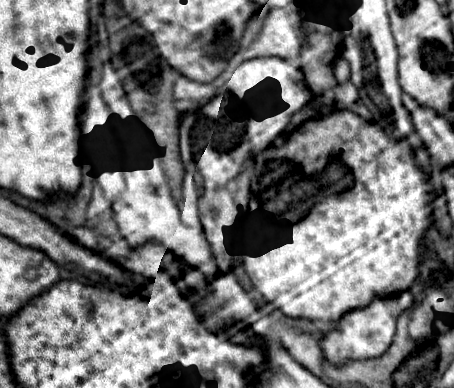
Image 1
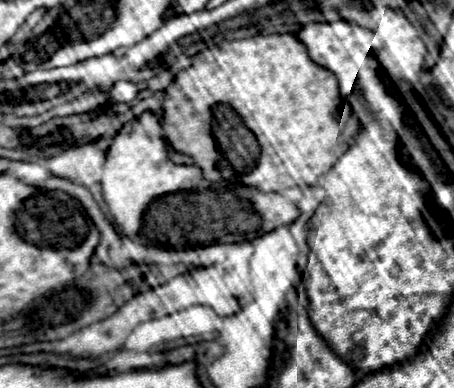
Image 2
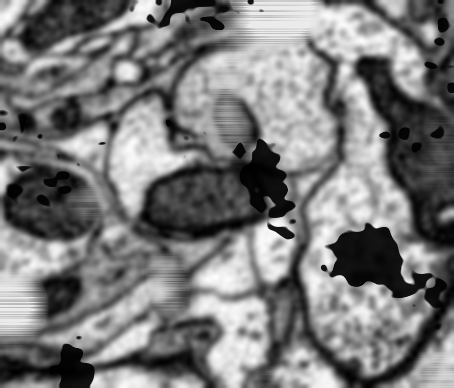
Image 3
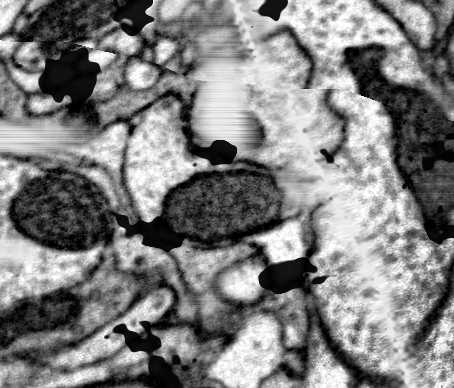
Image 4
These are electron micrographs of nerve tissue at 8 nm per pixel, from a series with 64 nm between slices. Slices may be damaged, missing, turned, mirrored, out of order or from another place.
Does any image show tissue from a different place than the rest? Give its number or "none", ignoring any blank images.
none

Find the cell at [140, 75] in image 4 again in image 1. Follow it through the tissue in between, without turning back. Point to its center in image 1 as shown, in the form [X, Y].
[346, 95]

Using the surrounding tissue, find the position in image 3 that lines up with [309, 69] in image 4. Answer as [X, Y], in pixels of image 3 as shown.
[323, 78]

